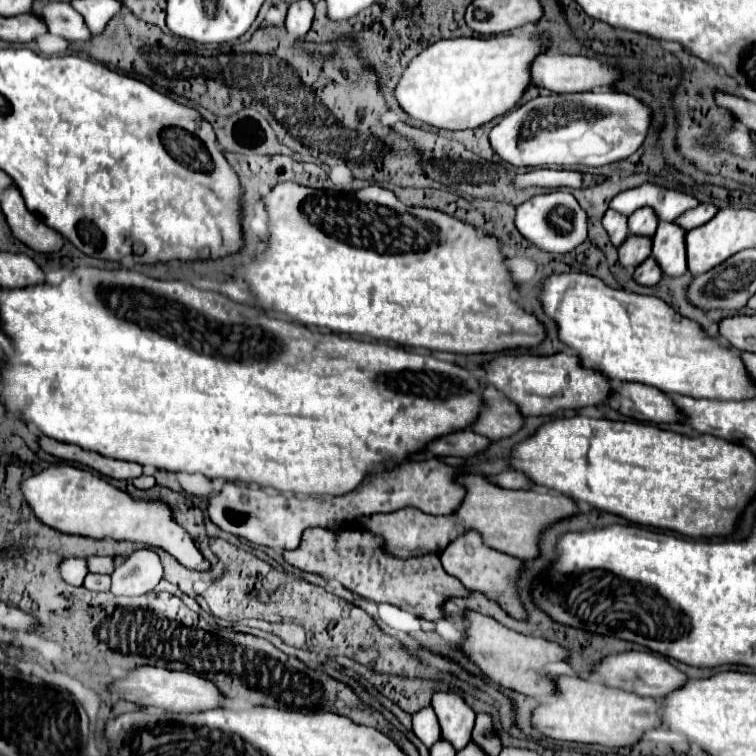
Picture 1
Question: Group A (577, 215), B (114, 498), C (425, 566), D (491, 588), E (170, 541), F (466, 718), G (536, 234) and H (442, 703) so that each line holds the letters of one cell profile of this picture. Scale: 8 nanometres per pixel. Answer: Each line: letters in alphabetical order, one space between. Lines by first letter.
A G
B E
C
D
F H

